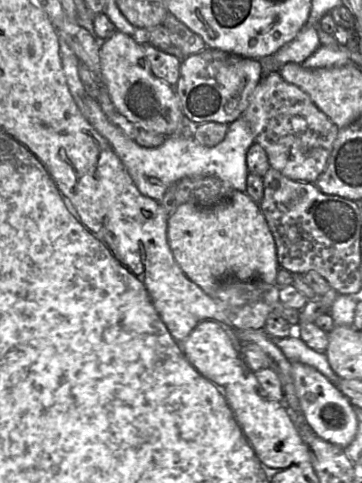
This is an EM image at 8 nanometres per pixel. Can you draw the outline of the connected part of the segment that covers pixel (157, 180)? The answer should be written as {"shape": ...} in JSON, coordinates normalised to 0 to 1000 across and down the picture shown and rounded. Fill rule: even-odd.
{"shape":[[[160,75],[160,85],[174,147],[202,205],[238,248],[298,292],[390,402],[442,420],[475,381],[503,369],[547,364],[591,364],[627,377],[641,391],[680,398],[688,358],[680,319],[704,288],[693,263],[674,242],[663,240],[630,257],[622,286],[594,302],[555,300],[536,286],[459,282],[450,298],[436,304],[392,304],[370,288],[354,284],[329,261],[309,255],[273,211],[240,195],[218,157],[218,120],[174,75]]]}

